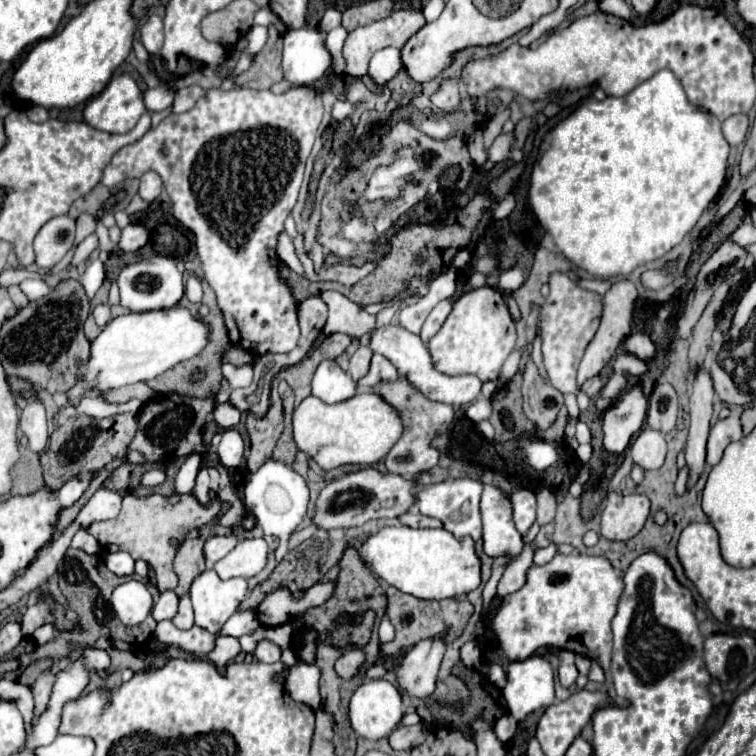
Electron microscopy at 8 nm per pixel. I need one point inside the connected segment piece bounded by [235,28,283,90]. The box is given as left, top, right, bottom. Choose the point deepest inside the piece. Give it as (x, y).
(266, 68)

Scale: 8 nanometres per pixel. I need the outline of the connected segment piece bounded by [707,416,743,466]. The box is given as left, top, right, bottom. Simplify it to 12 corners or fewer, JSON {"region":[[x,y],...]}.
{"region":[[737,416],[719,420],[709,434],[707,464],[719,464],[725,448],[741,440]]}

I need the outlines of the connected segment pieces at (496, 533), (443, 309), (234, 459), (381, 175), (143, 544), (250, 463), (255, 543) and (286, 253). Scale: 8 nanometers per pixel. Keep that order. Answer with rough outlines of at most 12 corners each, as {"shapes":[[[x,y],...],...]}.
{"shapes":[[[485,484],[481,518],[485,552],[515,558],[523,540],[509,496]],[[453,298],[441,300],[427,316],[423,330],[423,342],[437,334],[447,320]],[[237,430],[221,432],[217,454],[223,466],[243,460],[243,438]],[[403,148],[399,160],[375,170],[365,200],[393,200],[417,168],[415,152]],[[193,494],[123,498],[117,518],[87,530],[107,552],[129,552],[173,590],[173,556],[211,522]],[[277,384],[263,418],[247,414],[251,450],[247,468],[257,472],[271,458],[283,432]],[[263,538],[241,540],[213,570],[221,580],[257,576],[267,562]],[[283,232],[279,236],[279,258],[305,278],[293,240]]]}

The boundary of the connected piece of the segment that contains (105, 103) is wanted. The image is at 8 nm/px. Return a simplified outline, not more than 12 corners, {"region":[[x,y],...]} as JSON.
{"region":[[129,74],[87,102],[85,122],[125,134],[147,110]]}

